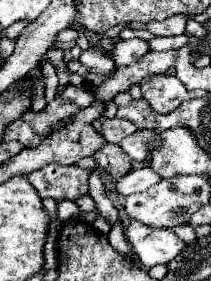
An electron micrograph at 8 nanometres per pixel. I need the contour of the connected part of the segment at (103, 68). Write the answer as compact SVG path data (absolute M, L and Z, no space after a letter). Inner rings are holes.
M101 46L91 48L87 51L83 51L79 61L87 68L89 72L95 72L95 74L111 74L113 72L113 62L110 58L105 56L105 50ZM93 51L97 52L98 55L93 55Z

